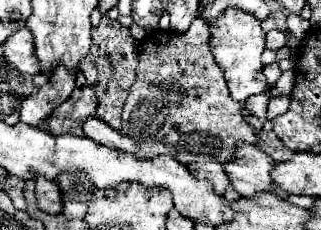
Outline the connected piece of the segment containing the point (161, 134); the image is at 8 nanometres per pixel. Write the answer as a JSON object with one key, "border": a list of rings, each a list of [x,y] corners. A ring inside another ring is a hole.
{"border":[[[197,17],[191,27],[185,33],[173,33],[173,31],[155,31],[149,33],[139,43],[139,63],[137,63],[137,79],[129,89],[129,97],[123,107],[123,133],[129,133],[131,137],[141,139],[155,139],[165,141],[167,145],[173,145],[177,149],[177,157],[183,163],[195,163],[195,161],[217,161],[227,163],[233,159],[235,145],[239,141],[255,143],[257,135],[245,123],[241,113],[241,103],[233,101],[229,97],[225,79],[221,77],[221,69],[217,69],[217,63],[213,61],[213,55],[209,53],[207,41],[207,23]]]}

